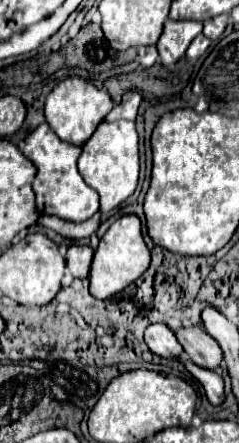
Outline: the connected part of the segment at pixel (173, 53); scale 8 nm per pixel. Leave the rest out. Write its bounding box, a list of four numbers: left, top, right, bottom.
[157,21,203,67]

